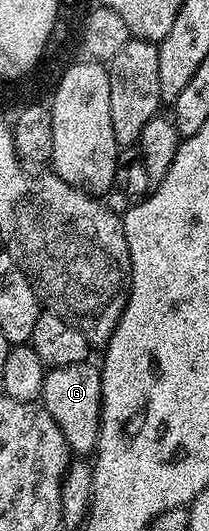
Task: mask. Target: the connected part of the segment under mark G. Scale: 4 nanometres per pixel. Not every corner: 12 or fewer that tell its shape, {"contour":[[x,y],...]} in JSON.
{"contour":[[97,363],[49,369],[40,403],[71,453],[97,449]]}

